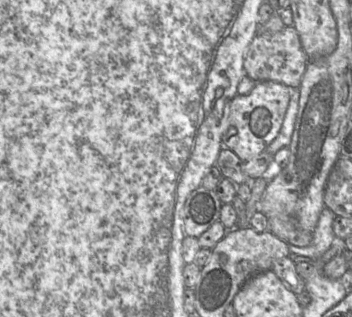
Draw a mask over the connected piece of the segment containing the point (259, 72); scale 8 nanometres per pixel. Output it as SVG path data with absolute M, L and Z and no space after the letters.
M285 26L273 35L256 35L244 59L245 75L254 82L279 82L289 88L299 89L308 64L299 34L294 26Z

